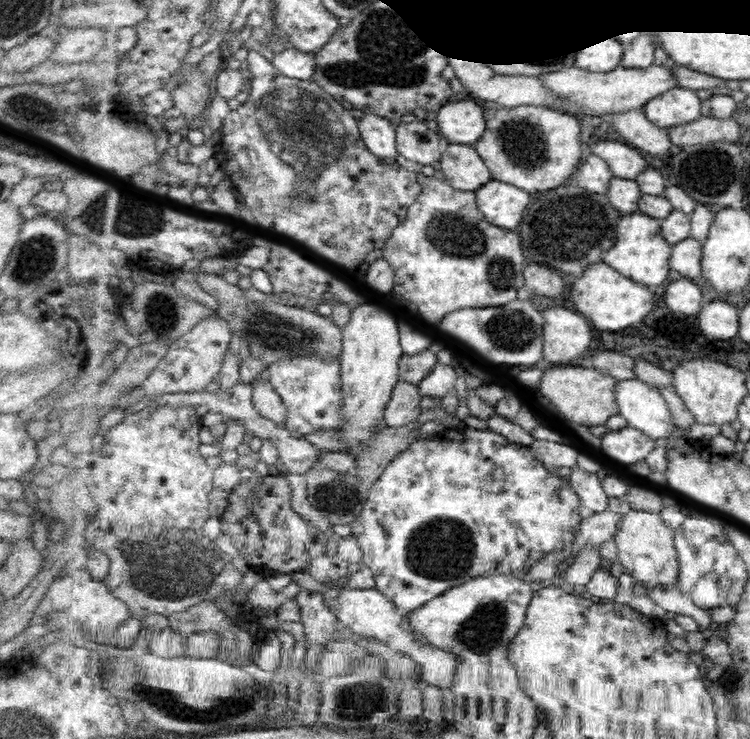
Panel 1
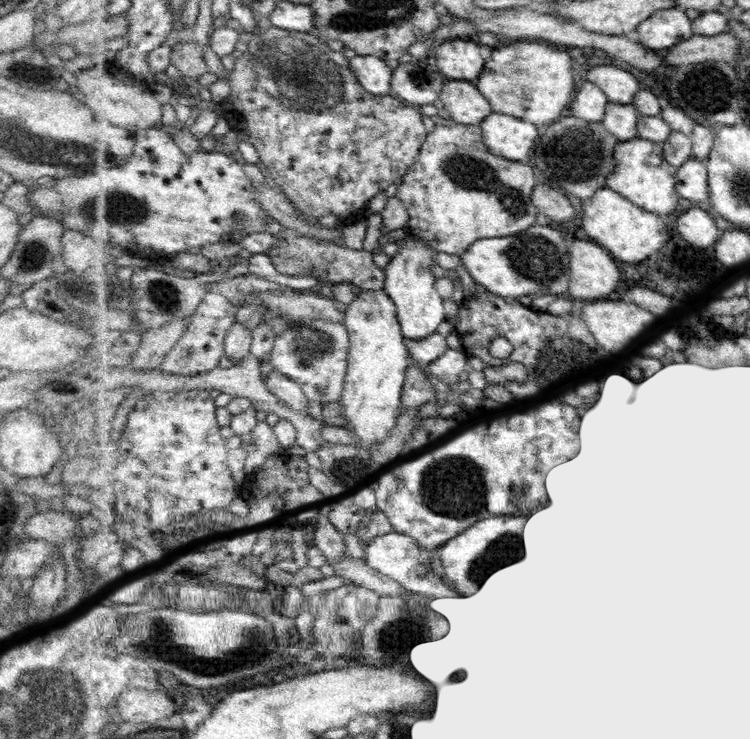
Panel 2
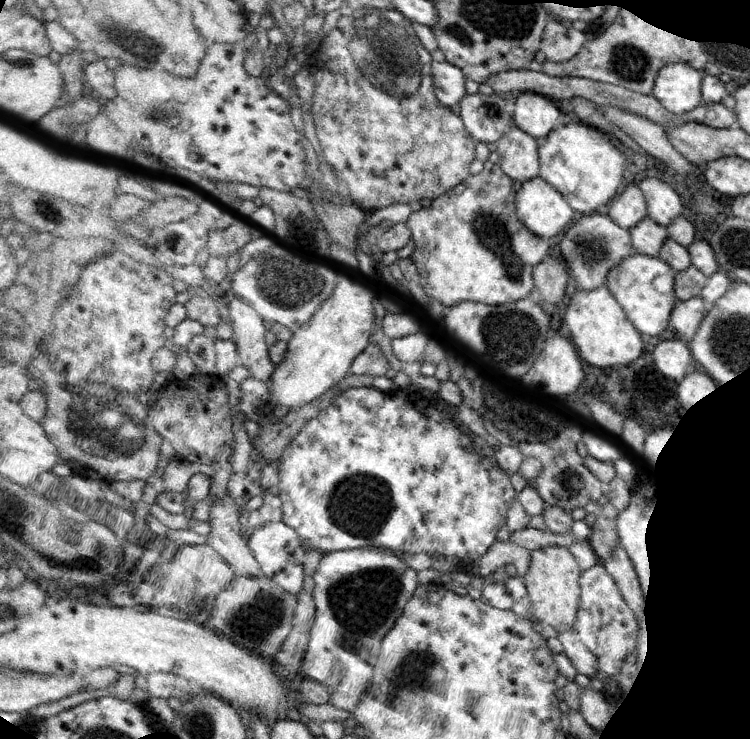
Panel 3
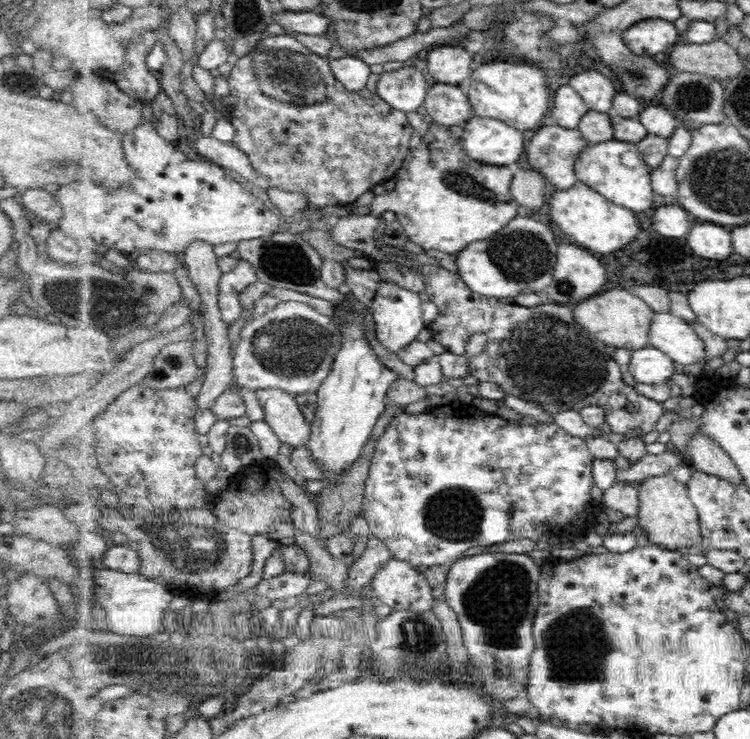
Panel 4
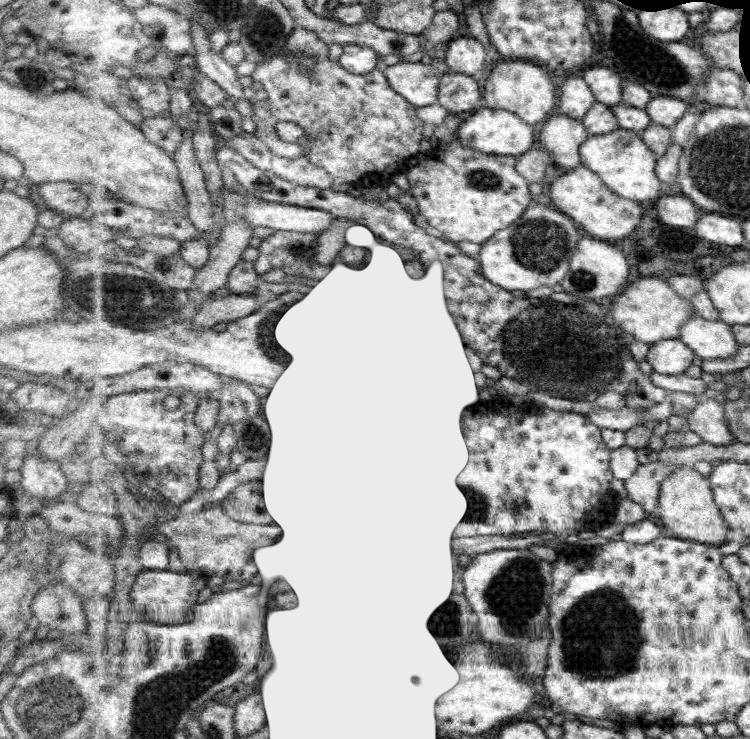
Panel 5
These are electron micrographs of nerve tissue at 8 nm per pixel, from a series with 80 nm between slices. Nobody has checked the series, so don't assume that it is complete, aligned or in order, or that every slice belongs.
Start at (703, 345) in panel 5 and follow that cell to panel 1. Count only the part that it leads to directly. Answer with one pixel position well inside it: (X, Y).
(643, 405)

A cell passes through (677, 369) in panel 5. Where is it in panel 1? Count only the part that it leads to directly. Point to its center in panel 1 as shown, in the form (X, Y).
(627, 447)

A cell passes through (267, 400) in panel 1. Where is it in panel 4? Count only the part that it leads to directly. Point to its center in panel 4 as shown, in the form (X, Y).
(287, 419)

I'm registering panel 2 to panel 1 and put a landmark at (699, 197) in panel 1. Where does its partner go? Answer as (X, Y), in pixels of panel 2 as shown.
(699, 117)

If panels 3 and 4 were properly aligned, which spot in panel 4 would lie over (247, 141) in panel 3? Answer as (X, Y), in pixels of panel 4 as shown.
(196, 207)

